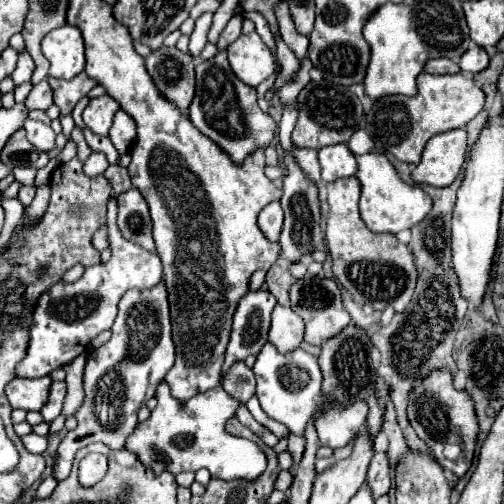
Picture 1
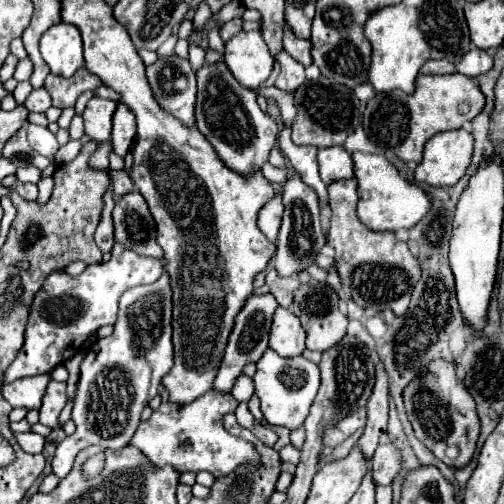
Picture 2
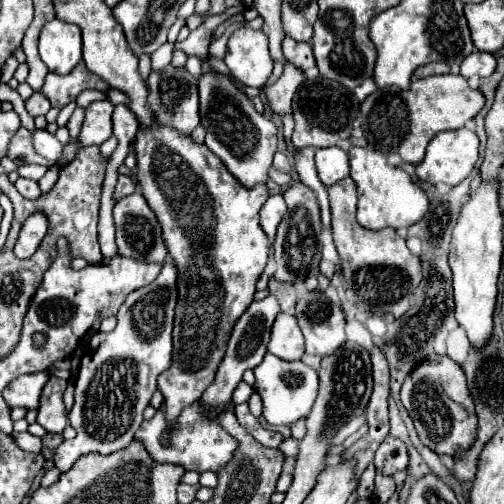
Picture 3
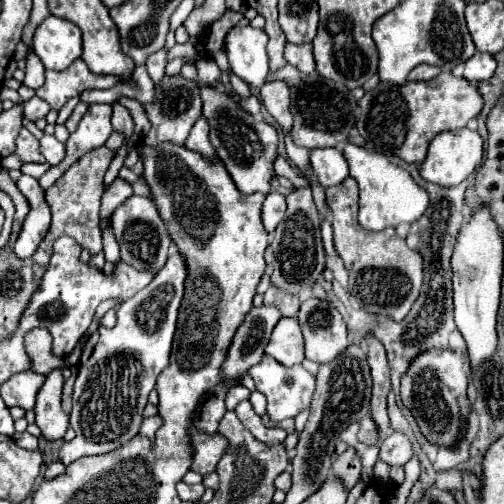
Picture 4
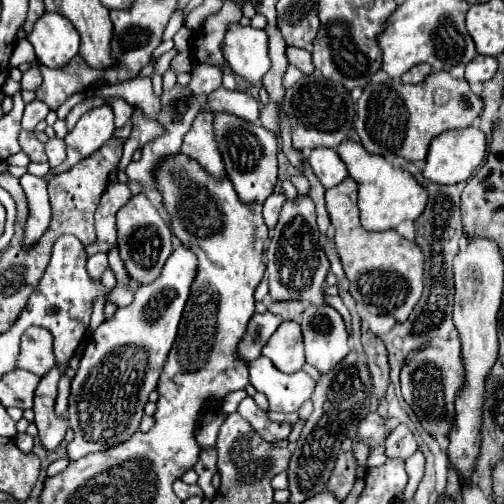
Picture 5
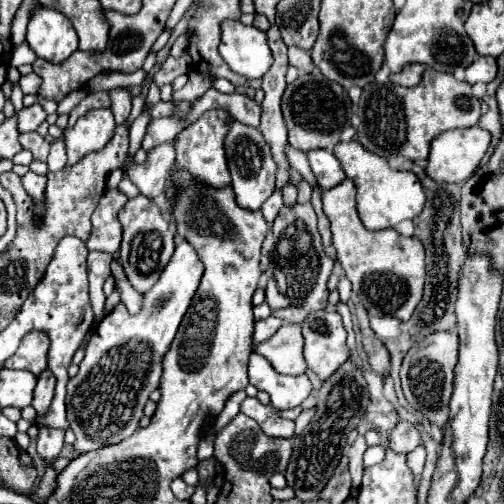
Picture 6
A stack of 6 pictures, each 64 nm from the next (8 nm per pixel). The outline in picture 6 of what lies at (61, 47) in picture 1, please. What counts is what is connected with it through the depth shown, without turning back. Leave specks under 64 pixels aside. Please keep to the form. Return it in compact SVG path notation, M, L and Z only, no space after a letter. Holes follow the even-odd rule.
M44 6L32 12L26 42L38 58L50 62L62 62L78 48L78 36L72 22L62 12Z

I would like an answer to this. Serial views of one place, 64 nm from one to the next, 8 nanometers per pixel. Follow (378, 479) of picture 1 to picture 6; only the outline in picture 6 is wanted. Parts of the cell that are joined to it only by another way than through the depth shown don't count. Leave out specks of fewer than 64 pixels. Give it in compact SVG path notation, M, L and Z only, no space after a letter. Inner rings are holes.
M400 420L396 424L396 428L390 432L390 438L388 438L388 444L392 450L396 452L412 452L418 444L420 444L420 432L418 432L418 426L414 426L412 422L406 422L406 420Z

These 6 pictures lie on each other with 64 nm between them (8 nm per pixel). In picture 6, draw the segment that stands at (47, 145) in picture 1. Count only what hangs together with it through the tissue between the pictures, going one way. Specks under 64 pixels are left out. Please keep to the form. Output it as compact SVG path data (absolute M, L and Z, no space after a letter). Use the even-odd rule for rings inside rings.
M62 140L54 142L52 148L50 148L50 156L48 156L48 170L50 172L58 172L66 166L66 146Z

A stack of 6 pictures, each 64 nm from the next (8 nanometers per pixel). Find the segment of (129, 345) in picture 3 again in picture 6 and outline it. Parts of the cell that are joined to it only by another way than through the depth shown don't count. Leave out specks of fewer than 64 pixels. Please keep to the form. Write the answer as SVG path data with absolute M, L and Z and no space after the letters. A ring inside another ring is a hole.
M182 240L176 250L172 260L168 262L168 266L164 268L160 280L156 282L156 286L144 294L144 310L136 316L128 314L128 310L120 302L96 328L96 332L92 334L88 346L86 346L86 356L80 362L80 372L68 380L66 386L66 410L68 410L68 422L70 428L76 434L76 442L74 448L84 454L90 450L98 450L102 446L110 446L110 444L118 444L120 440L128 438L134 434L134 430L138 428L138 422L142 418L142 410L144 404L148 402L150 392L154 392L160 384L160 376L162 376L162 358L168 352L176 330L180 326L182 316L188 310L188 304L192 302L192 296L196 294L196 288L202 280L204 274L204 266L200 262L200 258L196 256L196 250L192 248L192 244L186 244L186 240Z

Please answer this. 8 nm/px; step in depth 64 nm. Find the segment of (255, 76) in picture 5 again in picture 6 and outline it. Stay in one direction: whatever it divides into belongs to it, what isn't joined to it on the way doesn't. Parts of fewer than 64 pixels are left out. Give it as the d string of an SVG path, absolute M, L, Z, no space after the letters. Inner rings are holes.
M224 20L220 28L220 56L228 68L250 80L262 78L272 66L266 34L254 26L244 26L240 20Z

